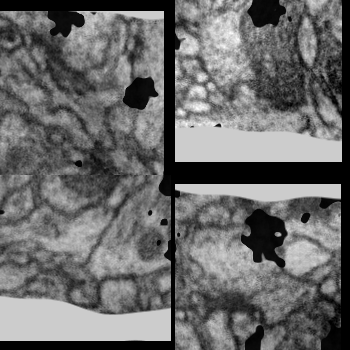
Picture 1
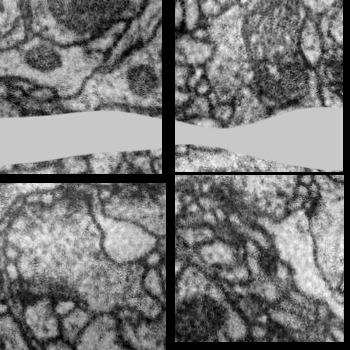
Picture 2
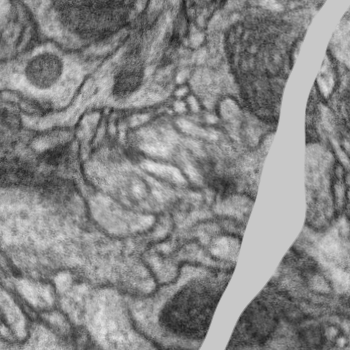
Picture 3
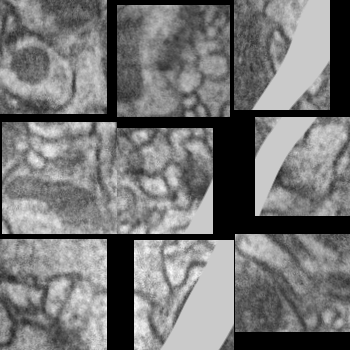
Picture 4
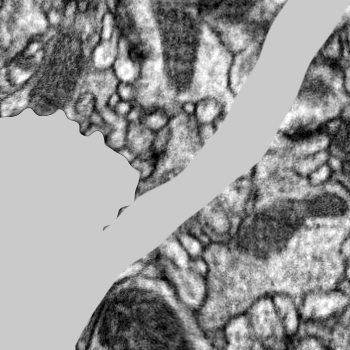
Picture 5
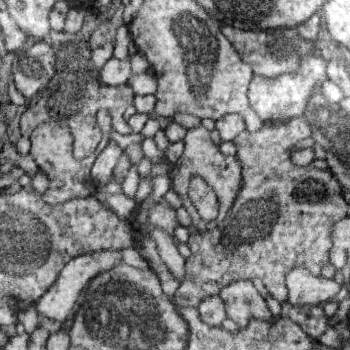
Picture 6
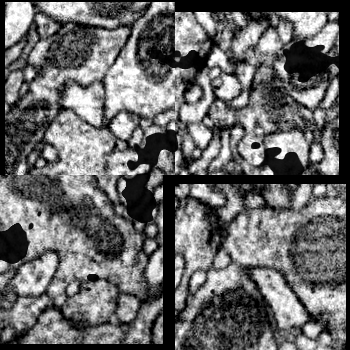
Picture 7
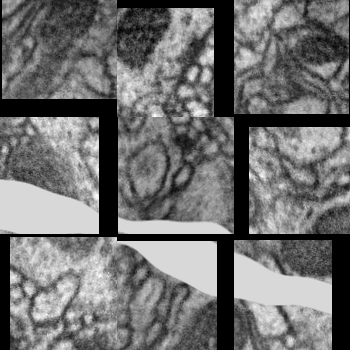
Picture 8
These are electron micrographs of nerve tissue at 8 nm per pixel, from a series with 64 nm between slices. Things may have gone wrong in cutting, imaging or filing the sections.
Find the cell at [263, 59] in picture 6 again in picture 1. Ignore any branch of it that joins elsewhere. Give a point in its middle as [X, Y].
[125, 189]

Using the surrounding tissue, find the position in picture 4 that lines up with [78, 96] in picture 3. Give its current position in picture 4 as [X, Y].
[73, 94]

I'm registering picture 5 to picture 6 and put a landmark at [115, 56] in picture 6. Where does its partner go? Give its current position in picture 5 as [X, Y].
[101, 44]

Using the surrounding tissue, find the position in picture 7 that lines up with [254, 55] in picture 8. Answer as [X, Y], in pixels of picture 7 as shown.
[239, 85]

